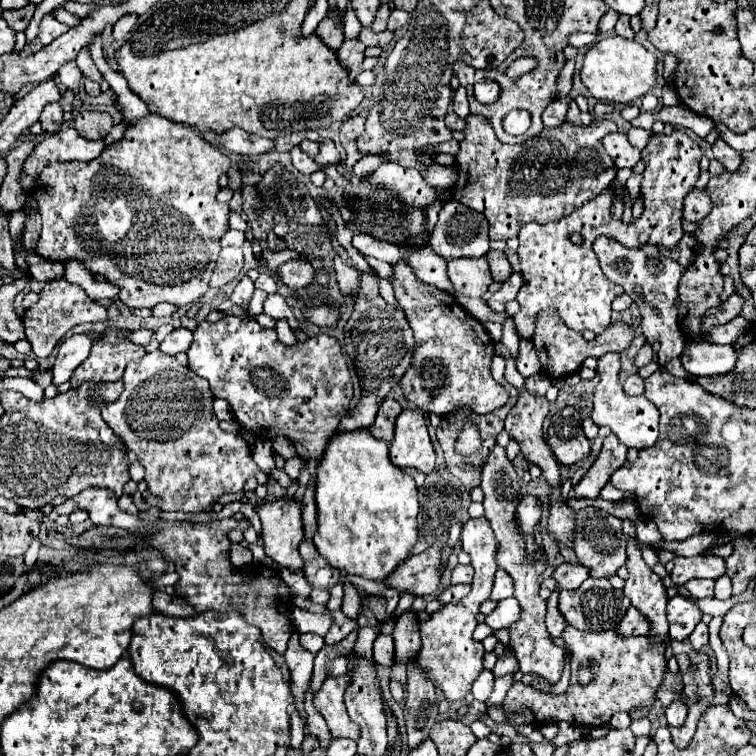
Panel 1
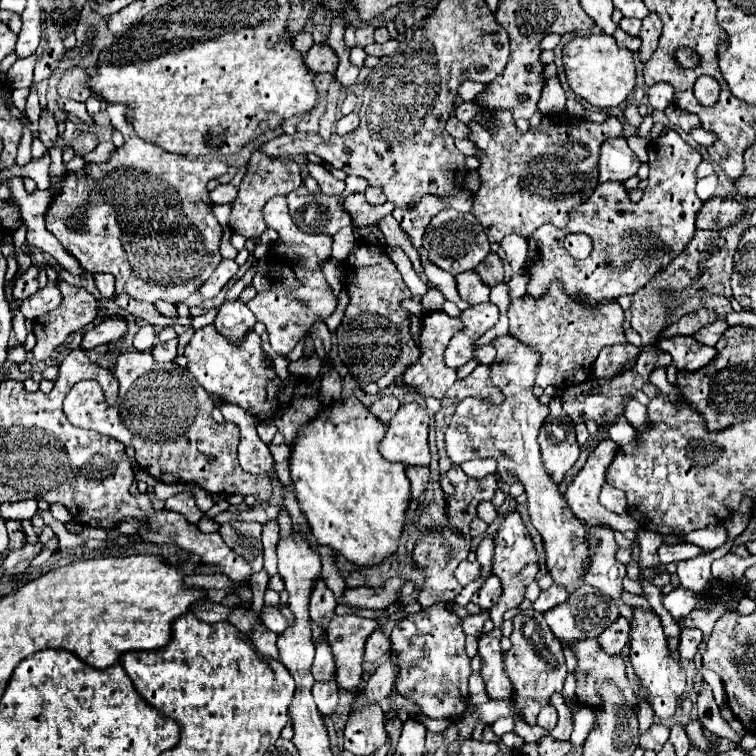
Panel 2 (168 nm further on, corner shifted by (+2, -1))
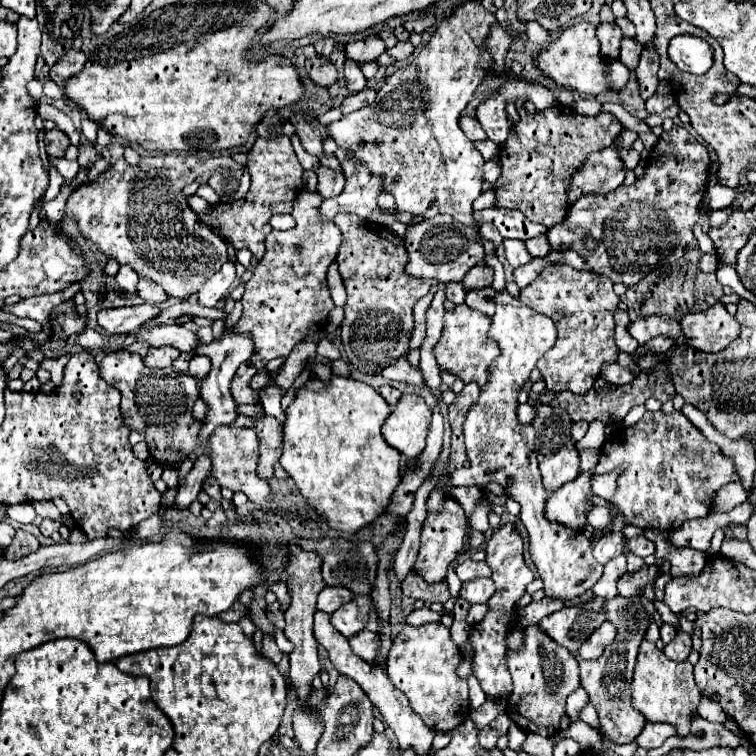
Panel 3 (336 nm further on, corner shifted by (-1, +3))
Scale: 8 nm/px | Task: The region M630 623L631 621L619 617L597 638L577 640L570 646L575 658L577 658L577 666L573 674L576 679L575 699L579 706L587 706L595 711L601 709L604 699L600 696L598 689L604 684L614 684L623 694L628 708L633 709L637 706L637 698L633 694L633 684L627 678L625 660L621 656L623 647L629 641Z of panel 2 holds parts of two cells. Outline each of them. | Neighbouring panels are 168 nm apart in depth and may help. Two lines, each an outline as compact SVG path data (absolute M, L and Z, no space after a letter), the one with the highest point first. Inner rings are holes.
M622 617L617 618L615 623L597 637L598 644L601 644L602 651L609 655L620 654L625 644L629 641L631 621Z
M597 638L577 640L570 646L575 658L577 658L577 666L573 672L576 679L575 699L579 706L587 706L595 711L602 708L604 699L600 696L598 689L604 684L614 684L626 700L628 708L637 706L637 698L633 694L633 684L627 678L627 668L625 668L625 660L620 654L609 655L602 651L601 644L598 644Z

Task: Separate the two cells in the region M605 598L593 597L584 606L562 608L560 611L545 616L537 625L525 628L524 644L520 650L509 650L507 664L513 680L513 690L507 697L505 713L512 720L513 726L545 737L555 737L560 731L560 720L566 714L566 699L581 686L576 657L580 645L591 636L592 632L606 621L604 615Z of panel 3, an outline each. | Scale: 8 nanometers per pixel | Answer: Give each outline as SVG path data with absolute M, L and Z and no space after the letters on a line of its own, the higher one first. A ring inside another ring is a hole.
M593 597L588 604L584 606L572 606L562 608L560 611L553 612L553 614L545 616L544 619L539 620L537 625L540 630L547 636L552 638L552 641L560 647L566 648L574 656L577 656L580 645L591 636L592 632L599 628L601 624L606 621L604 615L605 598Z
M538 625L525 628L524 644L520 650L509 650L507 664L513 680L513 690L507 697L505 713L513 726L545 737L555 737L560 720L566 714L566 699L581 686L576 657L552 641Z

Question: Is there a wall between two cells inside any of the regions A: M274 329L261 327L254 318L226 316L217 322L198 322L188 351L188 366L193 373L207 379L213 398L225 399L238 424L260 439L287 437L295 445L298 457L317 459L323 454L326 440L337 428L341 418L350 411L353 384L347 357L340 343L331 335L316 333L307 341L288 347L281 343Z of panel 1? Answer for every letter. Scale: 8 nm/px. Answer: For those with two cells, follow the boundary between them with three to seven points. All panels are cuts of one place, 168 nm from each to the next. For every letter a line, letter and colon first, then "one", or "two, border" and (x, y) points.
A: one

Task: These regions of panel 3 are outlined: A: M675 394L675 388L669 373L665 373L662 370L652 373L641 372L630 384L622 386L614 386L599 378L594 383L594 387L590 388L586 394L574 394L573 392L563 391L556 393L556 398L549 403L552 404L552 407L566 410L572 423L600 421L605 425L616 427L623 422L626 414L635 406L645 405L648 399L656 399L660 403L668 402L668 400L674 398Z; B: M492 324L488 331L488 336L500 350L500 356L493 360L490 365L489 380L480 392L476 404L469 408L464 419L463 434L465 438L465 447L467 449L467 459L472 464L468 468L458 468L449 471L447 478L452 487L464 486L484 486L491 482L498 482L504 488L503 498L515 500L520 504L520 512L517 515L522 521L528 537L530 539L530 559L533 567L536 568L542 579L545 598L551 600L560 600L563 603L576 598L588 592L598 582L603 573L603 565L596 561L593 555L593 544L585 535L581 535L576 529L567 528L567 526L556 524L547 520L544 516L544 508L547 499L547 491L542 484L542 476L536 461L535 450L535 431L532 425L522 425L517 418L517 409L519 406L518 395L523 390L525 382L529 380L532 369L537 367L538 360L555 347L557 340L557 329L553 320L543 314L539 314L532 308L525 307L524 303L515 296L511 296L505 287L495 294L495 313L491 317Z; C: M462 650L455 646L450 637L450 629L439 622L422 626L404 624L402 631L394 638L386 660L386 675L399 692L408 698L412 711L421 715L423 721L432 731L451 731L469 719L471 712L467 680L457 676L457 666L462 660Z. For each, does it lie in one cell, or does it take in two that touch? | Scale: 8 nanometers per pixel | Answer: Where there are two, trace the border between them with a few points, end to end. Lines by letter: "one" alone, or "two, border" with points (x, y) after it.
A: one
B: one
C: one

